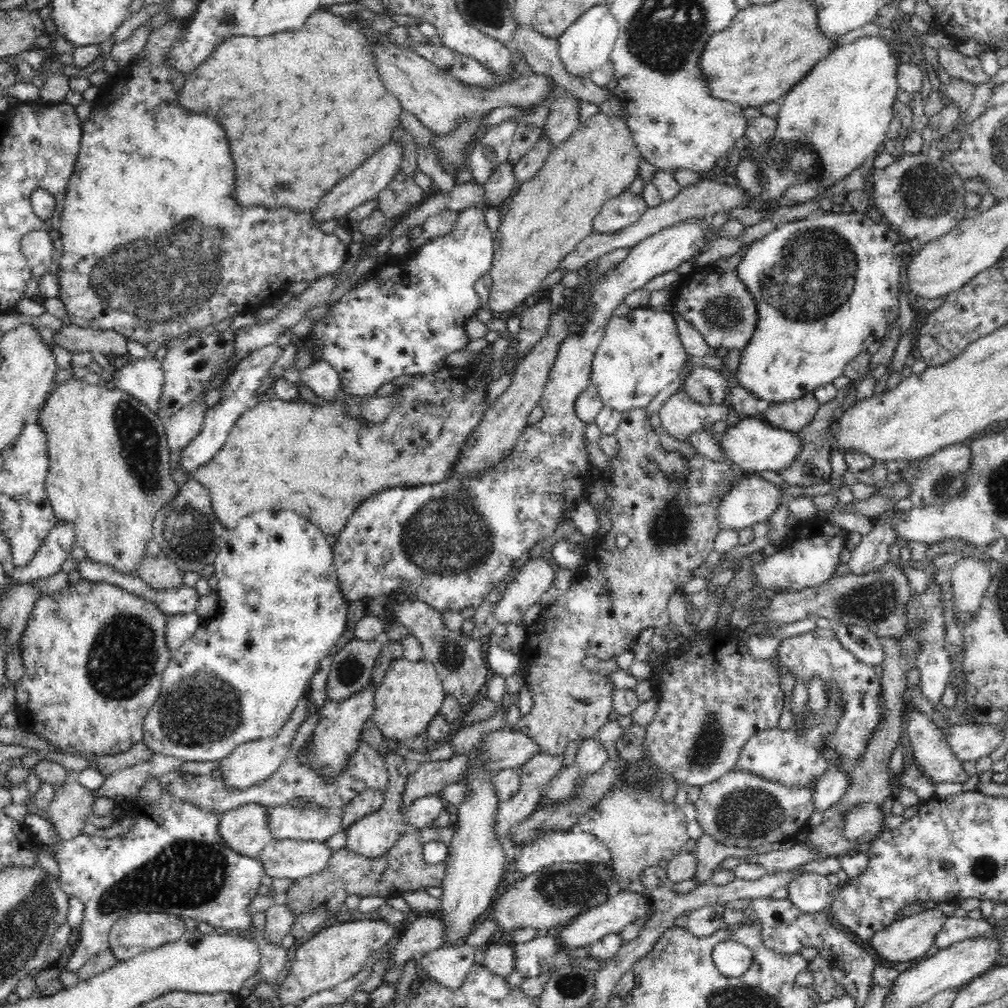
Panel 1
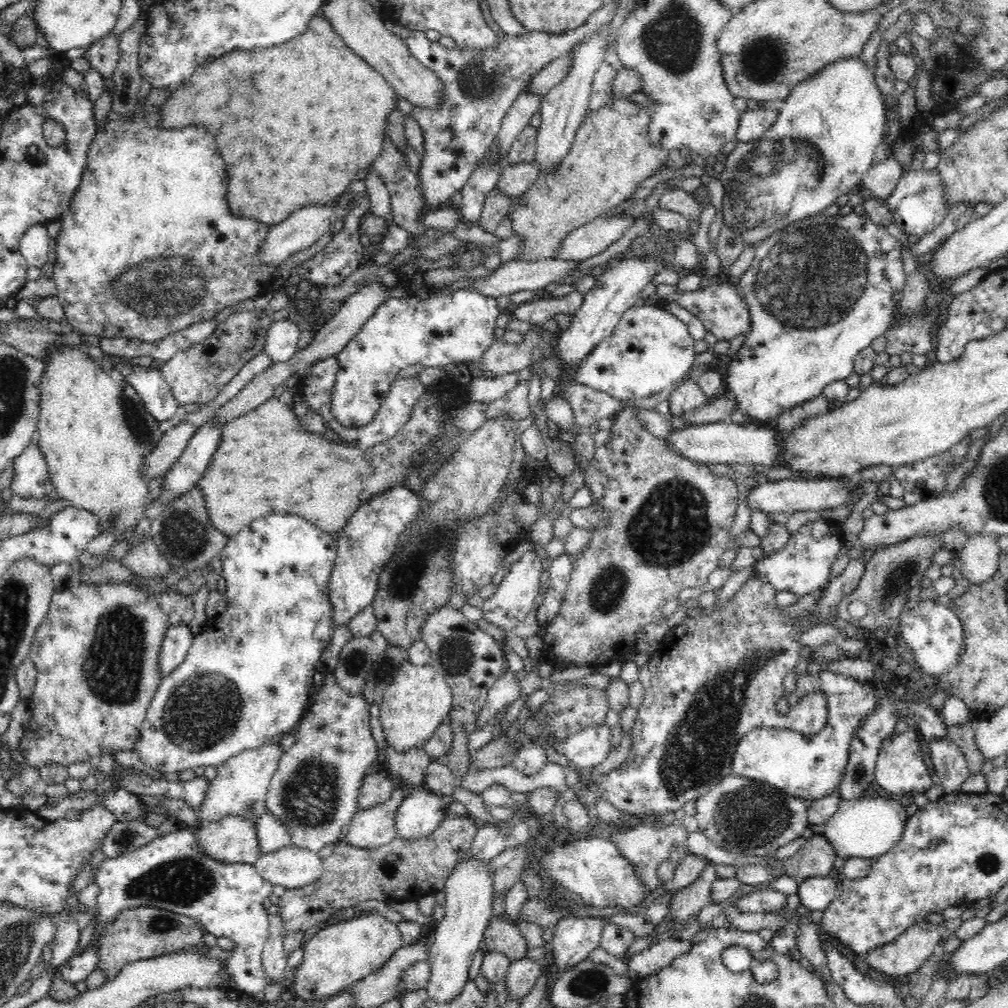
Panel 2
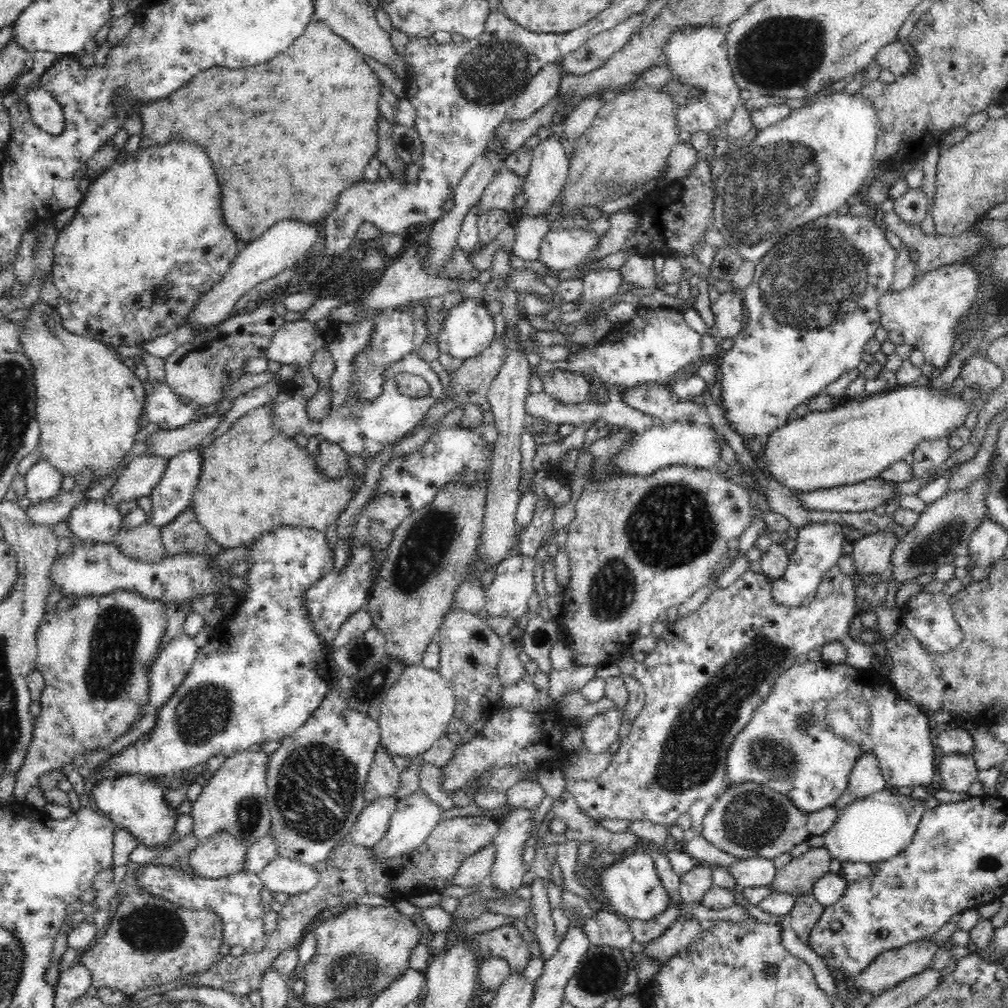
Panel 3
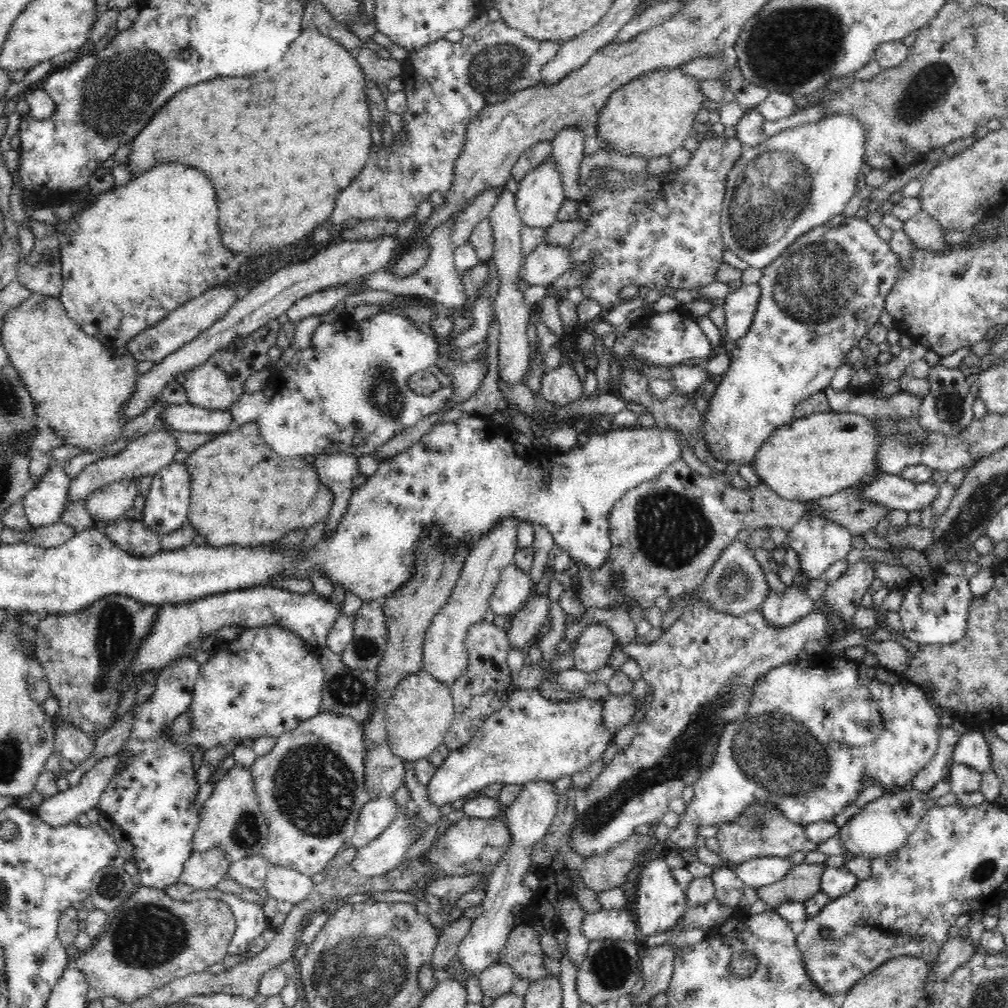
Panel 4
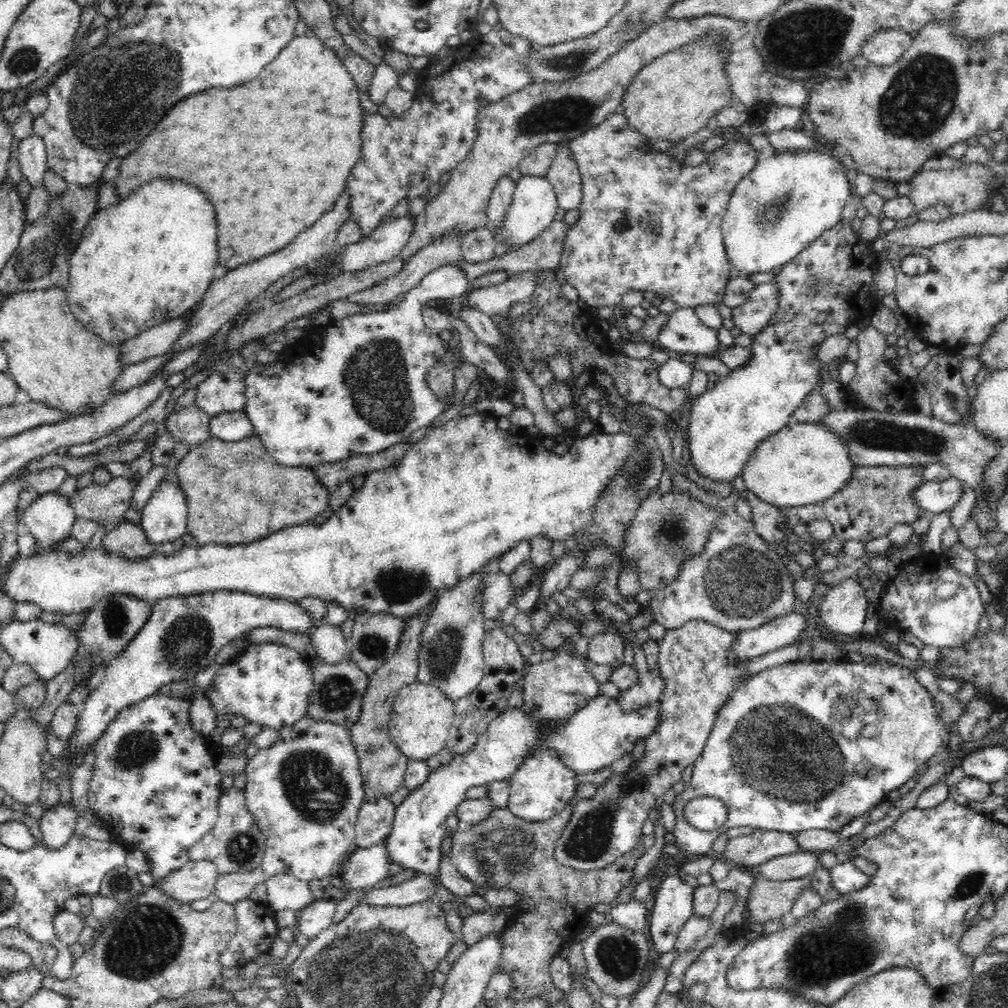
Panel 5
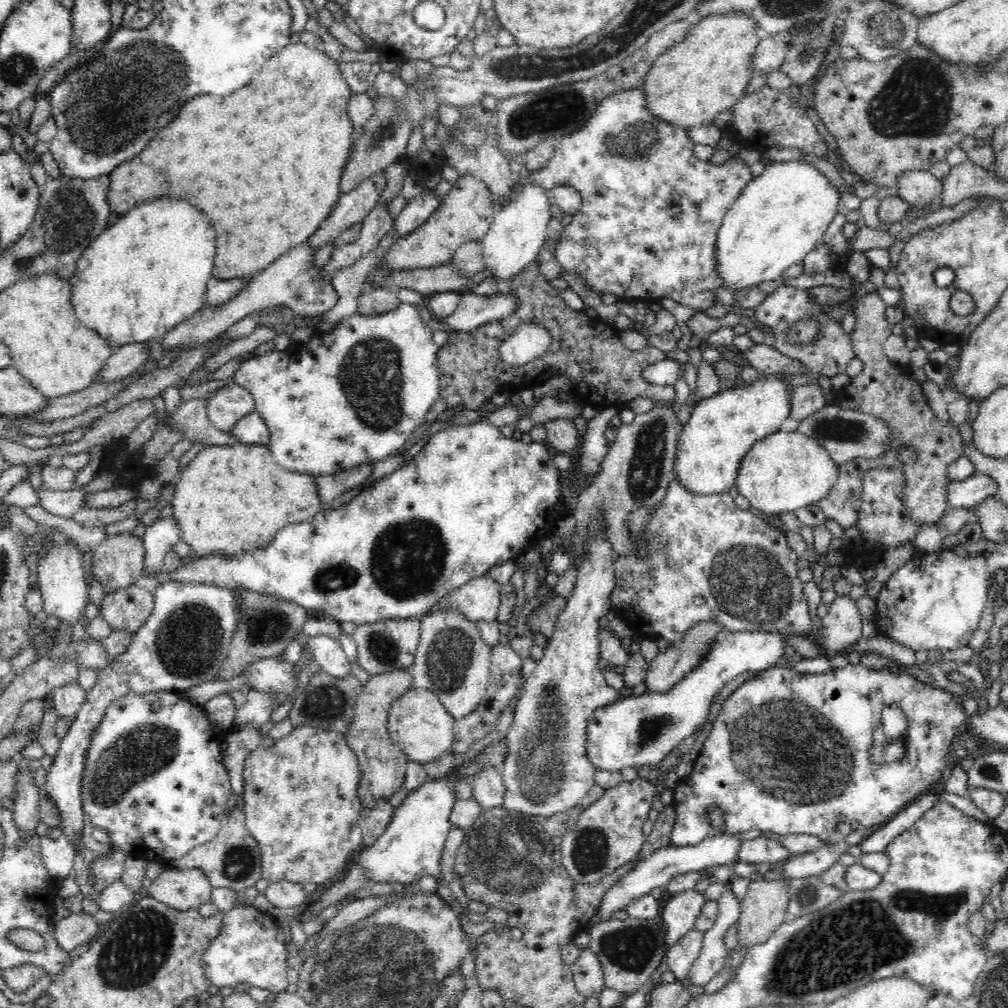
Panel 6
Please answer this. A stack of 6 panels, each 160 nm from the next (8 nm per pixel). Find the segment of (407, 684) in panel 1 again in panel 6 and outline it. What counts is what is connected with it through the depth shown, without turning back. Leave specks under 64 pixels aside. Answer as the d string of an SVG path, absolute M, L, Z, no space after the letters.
M412 687L412 690L409 689L392 704L389 711L387 730L393 742L403 751L409 761L424 764L452 750L452 744L454 744L455 740L454 724L453 714L444 707L444 704L439 700L438 694L430 690Z

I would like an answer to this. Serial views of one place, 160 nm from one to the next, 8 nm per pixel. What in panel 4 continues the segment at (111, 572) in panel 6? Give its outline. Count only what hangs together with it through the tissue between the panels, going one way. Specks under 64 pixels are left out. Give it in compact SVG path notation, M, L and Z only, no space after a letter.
M118 520L108 524L104 532L117 547L131 555L149 557L162 551L160 535L146 526L143 520Z

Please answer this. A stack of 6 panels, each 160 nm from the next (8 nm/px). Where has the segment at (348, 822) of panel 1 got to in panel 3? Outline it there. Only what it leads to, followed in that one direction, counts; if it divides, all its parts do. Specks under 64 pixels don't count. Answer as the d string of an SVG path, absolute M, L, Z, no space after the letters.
M379 746L375 752L367 782L365 785L365 801L374 802L378 798L395 796L401 782L401 772L395 767L387 750Z

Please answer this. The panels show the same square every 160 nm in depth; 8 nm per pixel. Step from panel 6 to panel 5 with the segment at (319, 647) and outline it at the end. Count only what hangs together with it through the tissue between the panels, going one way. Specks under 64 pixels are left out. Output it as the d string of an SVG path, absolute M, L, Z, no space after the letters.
M324 622L313 630L310 637L316 654L330 665L344 660L349 651L348 639L340 626Z

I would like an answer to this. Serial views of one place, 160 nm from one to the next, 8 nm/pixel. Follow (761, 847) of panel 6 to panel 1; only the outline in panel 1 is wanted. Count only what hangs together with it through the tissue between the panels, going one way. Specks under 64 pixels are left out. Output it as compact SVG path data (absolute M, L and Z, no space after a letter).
M737 768L715 782L701 786L699 799L695 802L697 819L706 834L725 846L749 849L775 842L781 843L793 840L799 830L807 828L810 816L816 812L816 803L813 801L814 790L814 785L801 787L782 785Z

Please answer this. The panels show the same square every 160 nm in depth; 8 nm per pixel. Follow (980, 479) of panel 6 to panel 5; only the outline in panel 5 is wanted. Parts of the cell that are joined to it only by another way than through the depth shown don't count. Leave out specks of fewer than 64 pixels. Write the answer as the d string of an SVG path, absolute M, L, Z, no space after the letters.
M954 477L938 482L926 481L915 488L912 499L923 512L940 514L958 503L964 491L963 485L962 481Z

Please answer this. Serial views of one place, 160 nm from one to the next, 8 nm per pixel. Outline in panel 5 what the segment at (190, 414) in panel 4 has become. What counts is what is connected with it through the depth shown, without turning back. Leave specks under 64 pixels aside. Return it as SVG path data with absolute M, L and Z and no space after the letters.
M243 411L220 413L210 419L209 431L214 438L224 442L234 442L256 435L252 423Z

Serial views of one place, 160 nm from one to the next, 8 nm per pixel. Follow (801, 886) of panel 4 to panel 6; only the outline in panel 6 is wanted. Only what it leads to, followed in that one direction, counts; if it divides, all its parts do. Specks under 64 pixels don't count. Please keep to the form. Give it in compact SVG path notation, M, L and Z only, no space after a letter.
M760 876L752 879L748 892L740 903L741 913L736 924L737 948L741 948L743 955L745 955L748 947L766 942L766 939L770 938L770 935L774 932L774 929L785 921L788 902L788 881L786 883L776 881L776 879L766 881Z

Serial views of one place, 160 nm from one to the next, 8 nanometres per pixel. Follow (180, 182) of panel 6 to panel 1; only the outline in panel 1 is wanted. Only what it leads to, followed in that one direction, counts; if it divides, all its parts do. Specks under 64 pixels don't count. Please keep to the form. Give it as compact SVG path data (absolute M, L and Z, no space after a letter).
M318 10L316 13L310 14L306 19L302 30L287 30L274 32L270 36L262 36L262 38L252 38L247 36L235 36L229 38L218 46L218 50L207 58L198 68L195 68L187 75L186 82L180 90L178 103L186 109L194 112L210 112L218 118L218 122L222 126L226 126L226 134L230 140L230 150L232 150L232 158L236 162L236 192L234 198L242 204L242 206L254 206L254 204L262 204L262 206L290 206L294 210L300 212L310 212L316 210L316 206L322 202L322 198L348 174L352 174L352 170L356 166L360 166L370 154L374 154L392 139L394 128L400 123L400 114L402 114L403 106L394 95L390 95L385 89L384 82L378 73L376 61L374 61L374 49L366 35L354 29L350 23L342 16L336 16L330 11Z

